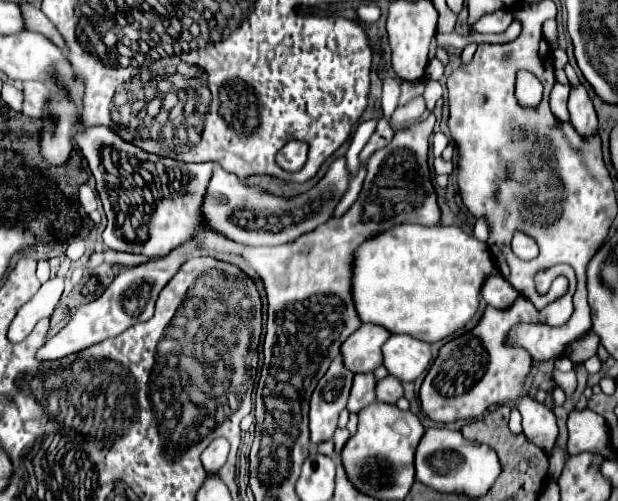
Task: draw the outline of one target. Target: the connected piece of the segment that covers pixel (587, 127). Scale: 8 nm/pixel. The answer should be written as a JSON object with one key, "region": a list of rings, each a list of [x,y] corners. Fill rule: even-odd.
{"region":[[[571,85],[571,95],[569,95],[569,115],[573,127],[583,133],[591,135],[597,129],[597,115],[593,109],[593,101],[587,95],[587,89],[579,85]]]}

